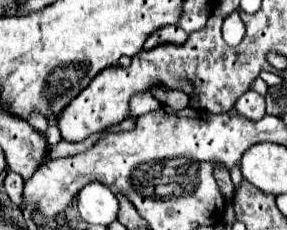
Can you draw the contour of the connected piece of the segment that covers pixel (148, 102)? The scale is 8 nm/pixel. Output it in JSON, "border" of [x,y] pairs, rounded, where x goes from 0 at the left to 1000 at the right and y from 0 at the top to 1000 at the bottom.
{"border":[[[498,400],[498,409],[470,409],[456,435],[449,435],[449,504],[443,513],[484,513],[491,496],[512,496],[561,465],[561,448],[519,409],[519,400]]]}

